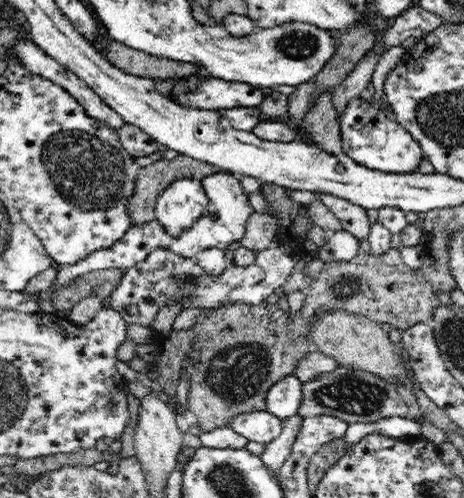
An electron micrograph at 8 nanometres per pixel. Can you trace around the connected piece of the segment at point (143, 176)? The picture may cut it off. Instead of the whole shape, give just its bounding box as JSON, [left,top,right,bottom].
[127,154,223,227]

